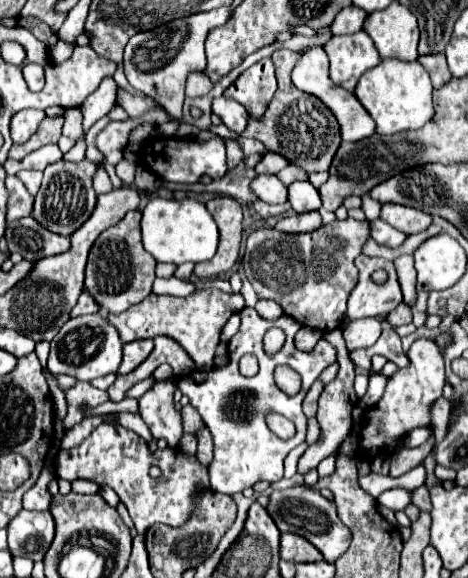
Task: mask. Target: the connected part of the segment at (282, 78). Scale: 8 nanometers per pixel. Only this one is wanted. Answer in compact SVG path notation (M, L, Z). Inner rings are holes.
M276 50L272 54L272 62L276 66L278 90L276 90L266 114L262 116L262 120L256 122L254 118L250 118L244 136L260 140L266 146L266 150L286 156L292 164L296 164L296 166L304 168L308 174L312 174L312 172L328 170L332 156L336 154L336 150L340 146L340 128L338 128L334 114L316 96L306 94L292 84L290 74L292 74L294 62L298 60L298 54L302 54L302 52Z

